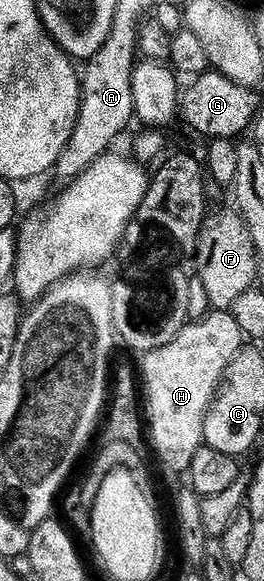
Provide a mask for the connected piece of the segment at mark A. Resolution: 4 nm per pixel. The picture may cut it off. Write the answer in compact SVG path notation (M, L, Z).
M114 17L112 35L106 45L92 59L87 60L88 72L82 75L82 98L80 100L80 117L72 134L72 140L65 147L62 157L54 168L64 181L73 181L103 155L113 150L112 142L134 123L135 101L134 81L132 75L138 64L137 39L141 26L136 19L117 19Z

